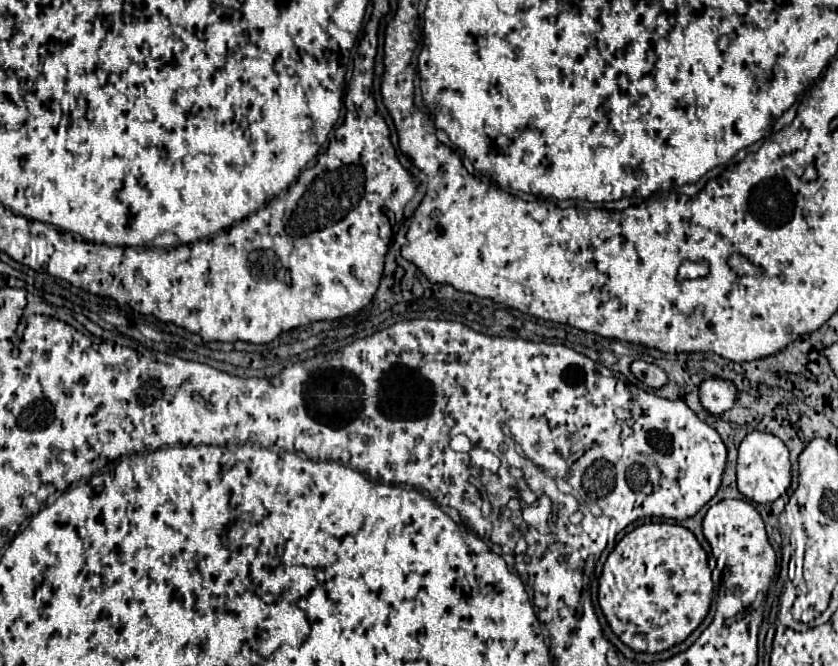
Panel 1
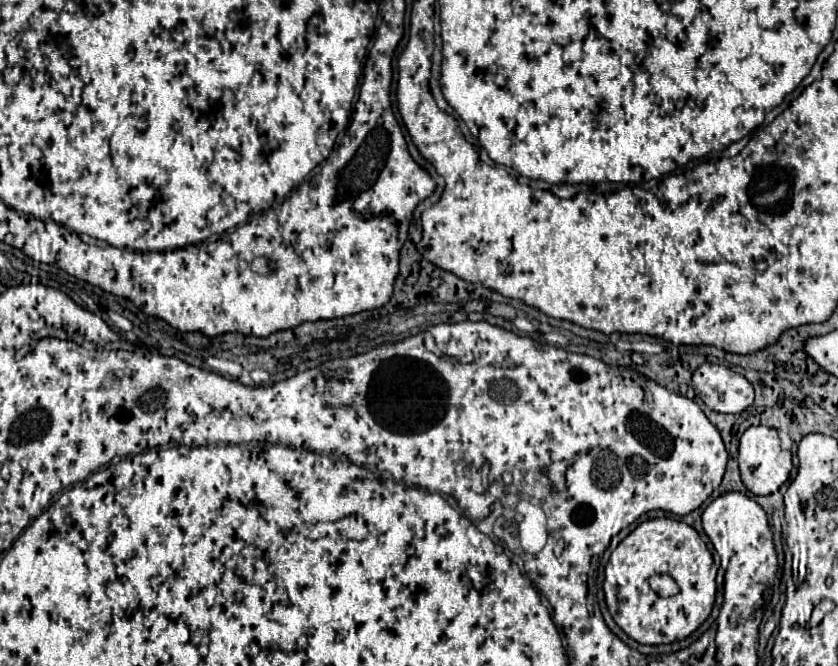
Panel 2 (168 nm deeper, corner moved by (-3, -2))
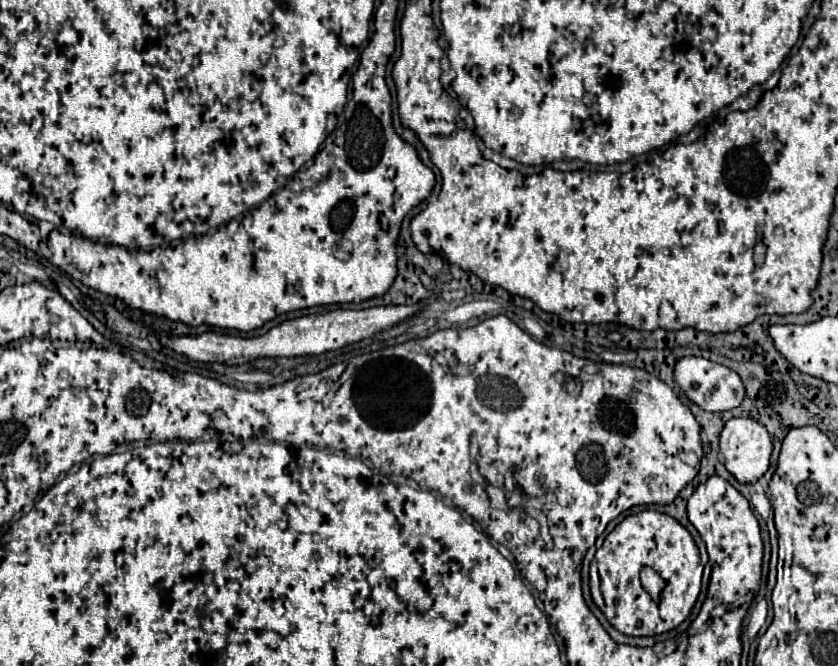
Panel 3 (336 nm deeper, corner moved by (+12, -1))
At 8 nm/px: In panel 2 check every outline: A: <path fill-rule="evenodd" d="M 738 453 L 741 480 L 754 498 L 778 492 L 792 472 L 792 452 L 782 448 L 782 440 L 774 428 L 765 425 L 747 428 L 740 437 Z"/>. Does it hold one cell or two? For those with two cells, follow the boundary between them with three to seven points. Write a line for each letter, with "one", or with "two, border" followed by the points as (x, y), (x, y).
A: one

